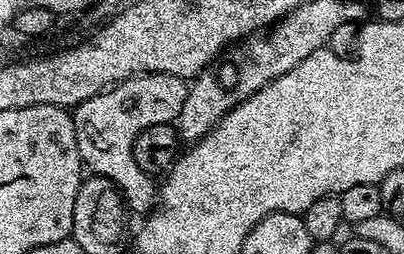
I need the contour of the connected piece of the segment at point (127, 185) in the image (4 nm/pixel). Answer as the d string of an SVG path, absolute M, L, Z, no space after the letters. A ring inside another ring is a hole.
M140 74L137 78L130 78L111 86L102 94L84 100L80 105L73 107L74 127L76 128L76 148L82 157L83 167L91 175L112 180L122 194L122 200L131 211L151 209L156 198L156 182L151 175L146 174L138 167L132 156L132 148L136 144L136 136L144 132L144 128L152 128L152 124L171 124L177 119L178 113L184 108L184 100L188 86L183 79L171 74Z

